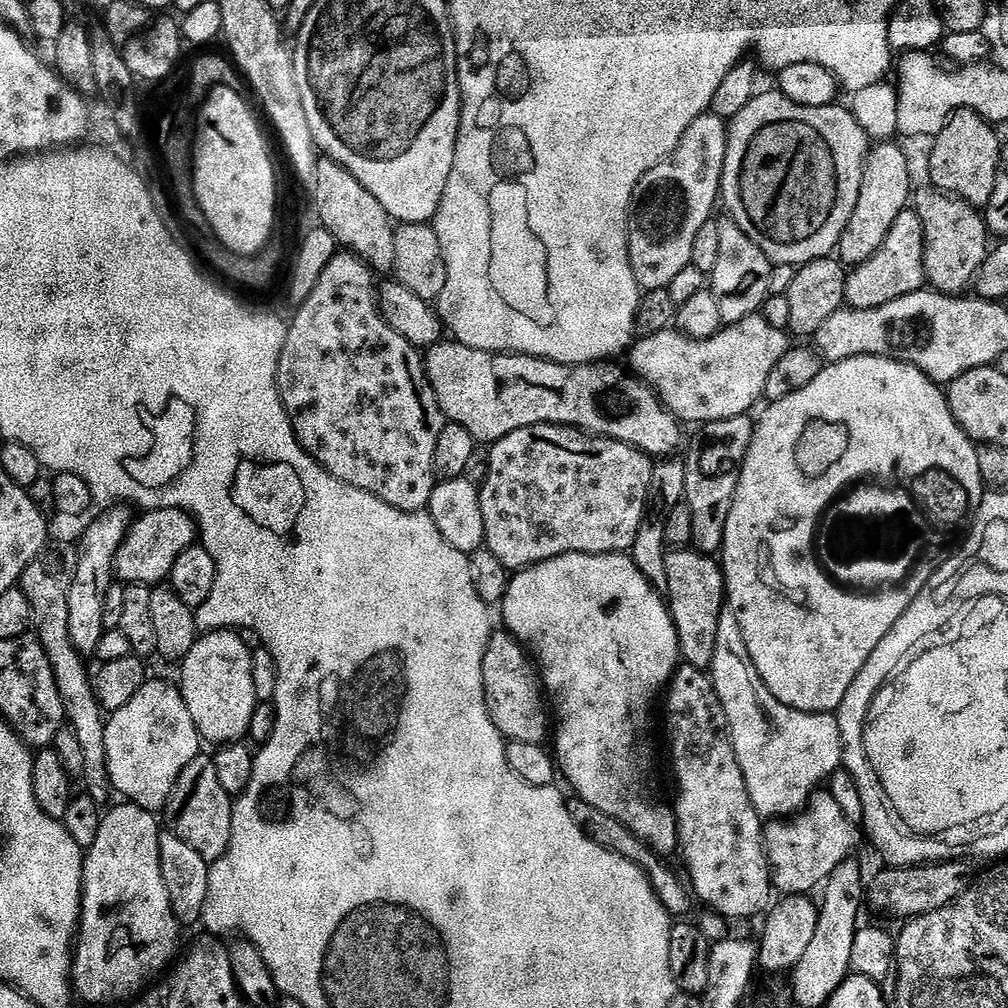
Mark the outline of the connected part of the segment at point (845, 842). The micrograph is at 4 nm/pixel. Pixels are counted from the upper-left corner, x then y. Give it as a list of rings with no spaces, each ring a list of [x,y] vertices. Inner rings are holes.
[[[828,790],[812,793],[806,807],[791,818],[776,818],[763,825],[764,852],[768,855],[768,867],[777,893],[798,896],[811,893],[812,887],[823,885],[828,876],[852,852],[862,840],[857,824],[850,822]]]

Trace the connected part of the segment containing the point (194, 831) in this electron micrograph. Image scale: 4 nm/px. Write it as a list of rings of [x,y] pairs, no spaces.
[[[211,755],[196,756],[183,768],[162,809],[167,829],[198,851],[209,864],[225,853],[230,840],[233,799],[222,788]]]

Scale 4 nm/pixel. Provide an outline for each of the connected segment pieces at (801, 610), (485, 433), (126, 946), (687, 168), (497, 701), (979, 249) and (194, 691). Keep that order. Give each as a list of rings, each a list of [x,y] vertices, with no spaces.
[[[855,356],[839,360],[836,364],[828,364],[821,367],[818,378],[810,382],[810,386],[802,386],[794,394],[790,394],[781,400],[773,400],[767,405],[768,409],[761,414],[760,420],[755,421],[752,430],[752,441],[750,450],[744,459],[744,465],[738,478],[738,486],[734,494],[734,502],[730,506],[730,514],[726,518],[726,530],[724,531],[724,547],[722,549],[722,567],[724,570],[724,590],[726,593],[726,604],[731,611],[735,612],[738,622],[742,626],[742,634],[746,638],[746,650],[750,650],[750,658],[754,658],[754,666],[758,674],[766,682],[770,694],[778,698],[791,708],[797,708],[803,712],[831,712],[835,713],[840,707],[842,698],[846,698],[846,690],[854,682],[854,678],[866,666],[868,653],[876,649],[876,645],[890,634],[890,630],[906,614],[906,610],[914,602],[914,598],[924,588],[924,580],[912,580],[908,578],[903,581],[902,586],[888,586],[883,589],[884,596],[847,596],[849,589],[846,584],[849,580],[860,580],[860,568],[864,564],[872,564],[872,568],[880,568],[880,572],[888,572],[888,568],[900,568],[896,564],[896,552],[872,552],[872,560],[868,560],[868,552],[864,552],[864,540],[856,540],[860,532],[880,532],[880,528],[912,528],[912,524],[920,524],[920,516],[916,516],[916,508],[908,504],[908,496],[904,492],[884,492],[884,504],[880,504],[880,492],[882,488],[860,488],[856,492],[856,476],[865,477],[867,475],[884,475],[890,471],[902,471],[913,473],[921,471],[931,464],[941,464],[948,472],[956,472],[960,480],[964,480],[964,488],[972,492],[972,500],[983,500],[986,491],[986,483],[978,468],[978,454],[974,450],[974,442],[964,433],[962,426],[954,418],[954,414],[948,405],[948,397],[945,389],[939,384],[935,384],[930,377],[922,374],[912,364],[907,364],[905,360],[892,360],[888,356]]]
[[[441,342],[427,349],[424,356],[424,368],[428,372],[428,381],[430,386],[434,386],[434,394],[438,398],[438,406],[444,412],[445,421],[466,426],[470,434],[481,445],[491,446],[497,440],[501,440],[506,434],[510,434],[519,428],[534,426],[535,424],[562,424],[570,428],[579,428],[581,432],[589,433],[593,436],[604,436],[607,440],[617,440],[623,444],[629,444],[631,448],[637,448],[649,458],[668,458],[673,455],[672,452],[680,444],[681,421],[676,415],[668,409],[655,388],[643,380],[635,372],[627,367],[619,368],[616,362],[597,362],[594,364],[559,364],[553,360],[543,360],[540,356],[521,356],[519,354],[509,354],[506,352],[487,352],[486,350],[474,350],[465,344],[455,342]]]
[[[120,802],[117,808],[112,808],[109,812],[107,809],[101,815],[98,834],[83,853],[78,935],[74,940],[74,955],[70,960],[70,988],[88,1004],[108,1004],[111,1000],[127,1001],[135,997],[141,991],[139,988],[151,976],[158,975],[160,971],[163,973],[177,955],[176,947],[180,944],[182,925],[170,906],[166,882],[162,882],[160,865],[162,824],[158,816],[156,821],[156,816],[155,811],[140,808],[131,802]]]
[[[705,114],[694,118],[682,134],[676,149],[671,152],[654,170],[641,175],[638,186],[632,195],[632,211],[628,214],[628,245],[630,262],[636,271],[636,280],[644,292],[668,288],[670,282],[681,270],[692,263],[694,234],[702,230],[707,220],[713,219],[712,207],[720,200],[720,179],[724,173],[726,150],[728,149],[728,124],[722,117]]]
[[[507,630],[493,631],[488,637],[486,654],[482,658],[482,682],[484,683],[484,697],[488,707],[488,717],[505,741],[530,742],[531,744],[544,744],[550,736],[550,708],[546,703],[546,693],[542,677],[534,663],[533,657],[527,648]]]
[[[931,186],[915,189],[914,210],[922,222],[925,281],[937,292],[963,293],[963,288],[975,281],[990,251],[990,233],[983,215],[957,196],[948,196]]]
[[[217,630],[201,635],[190,650],[190,654],[184,656],[179,665],[181,668],[178,687],[186,702],[186,710],[190,710],[190,718],[194,718],[194,726],[200,731],[200,735],[205,741],[213,740],[213,745],[219,746],[230,740],[247,737],[251,716],[258,705],[251,666],[252,650],[247,649],[237,633],[232,630]]]

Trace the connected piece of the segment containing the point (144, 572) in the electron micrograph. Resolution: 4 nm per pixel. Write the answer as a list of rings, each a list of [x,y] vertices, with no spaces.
[[[154,508],[143,513],[144,516],[135,521],[129,528],[124,541],[116,551],[116,566],[114,569],[121,581],[130,584],[159,585],[172,575],[172,567],[182,554],[194,542],[194,521],[181,508]]]

